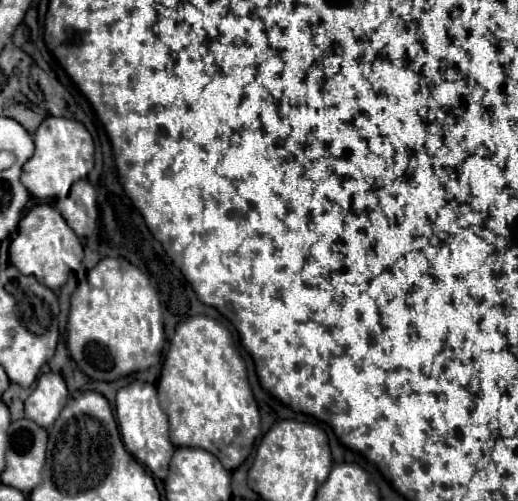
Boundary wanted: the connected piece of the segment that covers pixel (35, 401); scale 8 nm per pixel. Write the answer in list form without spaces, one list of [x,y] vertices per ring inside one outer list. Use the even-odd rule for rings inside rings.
[[[43,374],[25,400],[25,418],[37,422],[41,428],[49,428],[61,414],[67,402],[67,386],[61,374]]]

